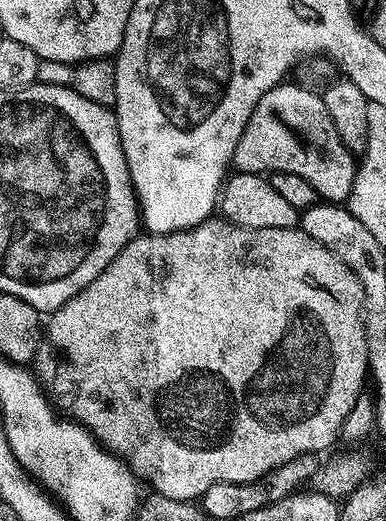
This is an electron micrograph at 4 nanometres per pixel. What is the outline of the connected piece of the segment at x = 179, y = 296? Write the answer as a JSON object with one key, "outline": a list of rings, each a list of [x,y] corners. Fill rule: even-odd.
{"outline":[[[224,218],[204,220],[199,226],[189,228],[186,232],[168,232],[162,236],[156,234],[134,235],[133,239],[127,242],[127,246],[123,246],[123,250],[119,250],[117,257],[105,267],[103,274],[99,274],[99,278],[95,278],[95,282],[83,286],[83,290],[79,290],[79,294],[75,294],[70,300],[63,302],[63,306],[59,306],[59,310],[52,312],[47,320],[47,340],[57,349],[61,359],[57,366],[57,376],[51,385],[51,396],[56,407],[66,417],[85,425],[92,437],[108,448],[110,452],[117,453],[118,457],[131,469],[132,475],[142,476],[153,487],[152,491],[156,495],[176,500],[196,501],[205,493],[207,486],[215,486],[215,482],[255,482],[255,478],[263,478],[263,474],[275,470],[275,466],[283,466],[283,462],[295,458],[295,454],[324,453],[324,448],[331,447],[335,442],[338,443],[343,418],[347,418],[347,410],[351,410],[351,406],[355,406],[355,398],[359,398],[363,394],[364,388],[361,387],[365,382],[367,384],[369,371],[367,334],[365,333],[365,295],[363,286],[359,282],[359,278],[355,278],[353,270],[347,267],[327,246],[315,242],[315,238],[311,238],[311,234],[307,234],[299,226],[279,230],[251,230],[238,224],[231,224]]]}

